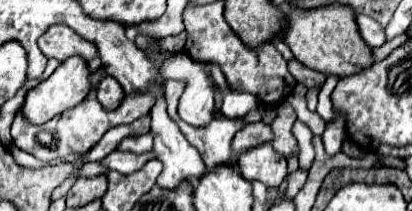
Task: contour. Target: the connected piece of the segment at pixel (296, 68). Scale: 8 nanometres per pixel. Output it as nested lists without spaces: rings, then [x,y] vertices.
[[[295,58],[288,62],[288,70],[297,83],[304,85],[308,89],[312,86],[321,88],[326,80],[323,73],[307,68]]]

